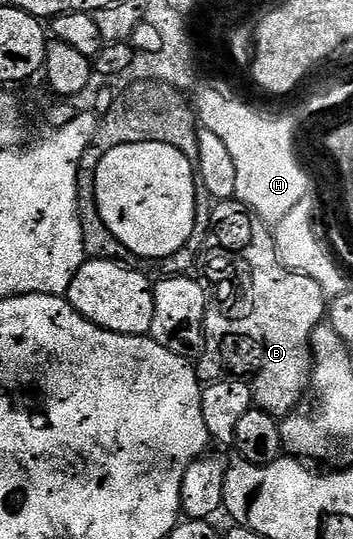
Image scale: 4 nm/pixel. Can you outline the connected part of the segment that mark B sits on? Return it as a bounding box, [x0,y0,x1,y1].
[197,200,329,419]

